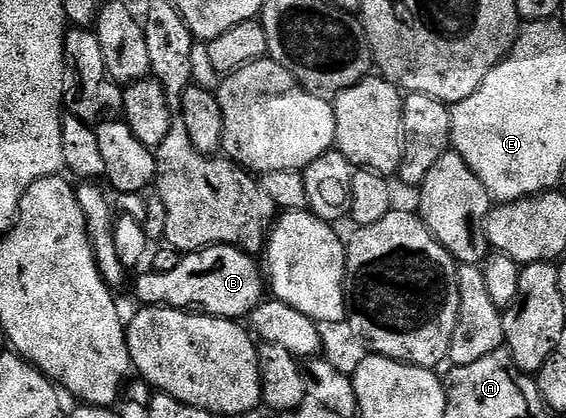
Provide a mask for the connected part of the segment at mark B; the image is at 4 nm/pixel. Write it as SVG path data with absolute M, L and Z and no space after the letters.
M203 246L201 250L192 250L182 254L182 259L172 272L158 274L147 272L138 278L134 286L134 294L142 301L143 307L165 306L171 310L189 311L197 308L212 318L229 318L242 320L251 314L264 298L264 274L253 262L251 255L239 246Z

